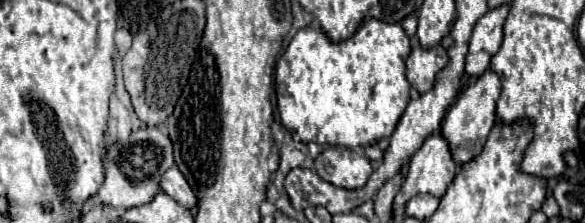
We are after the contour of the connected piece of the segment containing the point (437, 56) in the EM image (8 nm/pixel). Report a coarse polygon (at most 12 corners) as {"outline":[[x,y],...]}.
{"outline":[[418,45],[406,59],[406,77],[418,93],[430,91],[448,63],[442,45]]}

